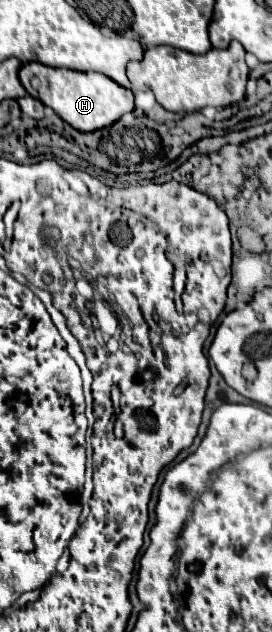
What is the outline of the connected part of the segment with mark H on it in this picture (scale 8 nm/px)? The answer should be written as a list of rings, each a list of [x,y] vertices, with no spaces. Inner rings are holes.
[[[39,62],[23,64],[19,72],[21,84],[25,90],[41,100],[45,106],[53,108],[67,124],[71,124],[79,132],[95,132],[117,122],[125,112],[133,112],[133,92],[129,88],[119,86],[115,80],[95,72],[75,72],[75,70],[57,70]]]

